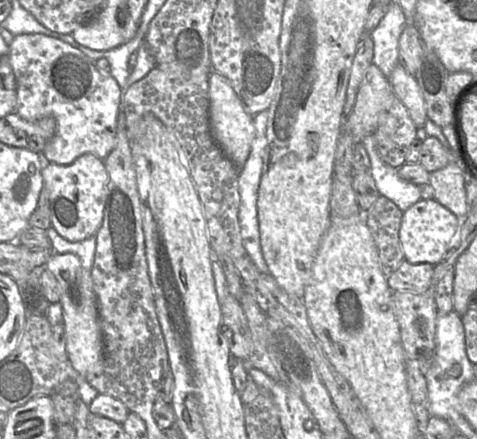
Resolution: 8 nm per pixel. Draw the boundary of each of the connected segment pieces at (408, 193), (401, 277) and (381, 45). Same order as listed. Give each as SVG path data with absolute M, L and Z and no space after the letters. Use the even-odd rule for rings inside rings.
M373 134L366 136L361 143L367 151L370 161L369 172L381 196L394 202L402 212L421 199L419 186L403 180L397 169L381 160L375 147Z
M404 260L387 278L388 286L392 291L423 294L431 285L434 266L429 263L411 264Z
M394 1L387 7L377 27L369 33L374 44L372 64L386 77L399 63L399 39L407 24L403 9Z

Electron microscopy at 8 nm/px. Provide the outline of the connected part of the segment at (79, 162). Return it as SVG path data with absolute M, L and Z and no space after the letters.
M83 154L69 165L47 164L42 177L43 188L48 191L52 228L70 242L95 236L103 222L109 182L104 159Z

